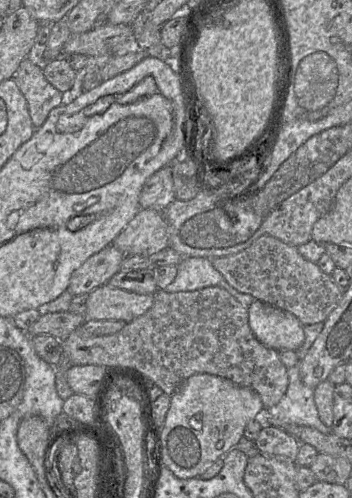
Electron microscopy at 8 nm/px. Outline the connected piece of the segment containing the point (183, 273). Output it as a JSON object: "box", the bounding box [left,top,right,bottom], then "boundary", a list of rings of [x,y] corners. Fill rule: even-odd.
{"box":[164,257,255,309],"boundary":[[[205,257],[184,258],[177,265],[177,275],[174,281],[164,291],[168,293],[188,292],[212,286],[228,291],[246,309],[255,300],[253,296],[233,288],[213,266],[211,259]]]}

